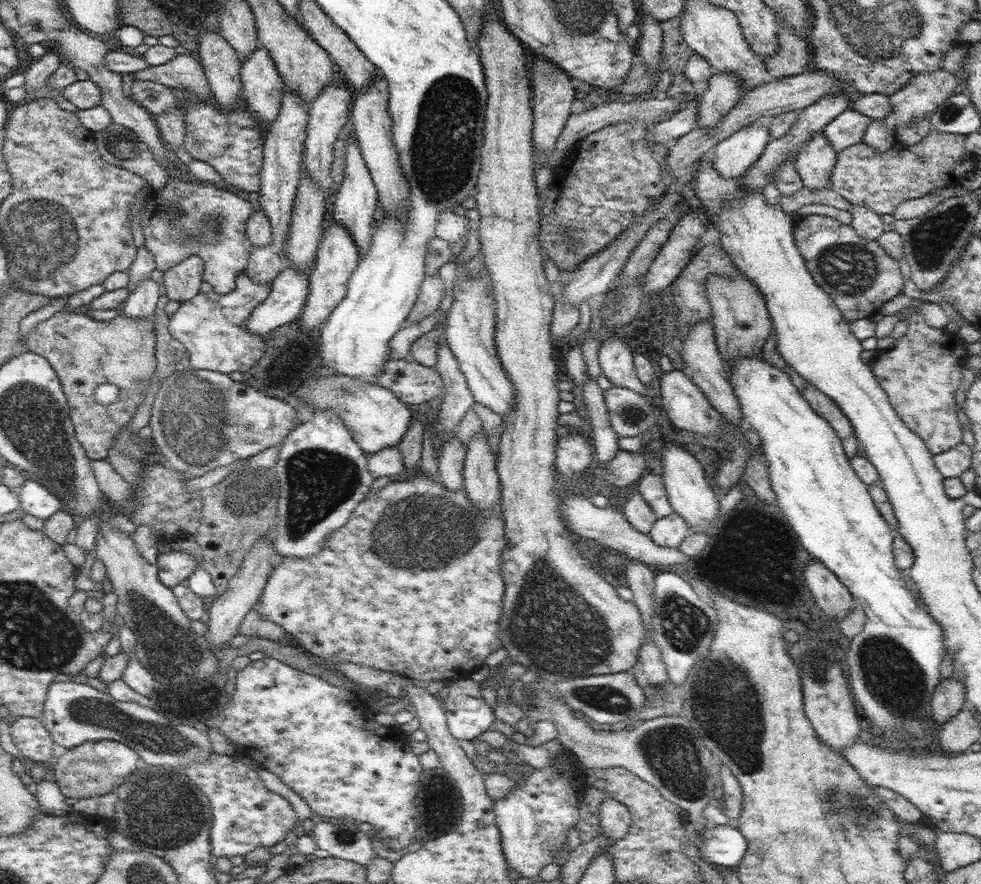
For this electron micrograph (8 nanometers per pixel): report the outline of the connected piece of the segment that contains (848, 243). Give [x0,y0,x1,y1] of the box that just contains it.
[794,214,905,323]

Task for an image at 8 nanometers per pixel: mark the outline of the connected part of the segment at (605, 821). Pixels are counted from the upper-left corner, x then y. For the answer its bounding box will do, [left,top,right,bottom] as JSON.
[599,796,631,841]

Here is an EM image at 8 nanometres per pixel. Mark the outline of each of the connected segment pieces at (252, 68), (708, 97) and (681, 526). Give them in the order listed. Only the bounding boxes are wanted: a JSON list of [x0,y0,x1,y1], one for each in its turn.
[[240,47,284,131],[696,73,743,132],[649,512,691,548]]

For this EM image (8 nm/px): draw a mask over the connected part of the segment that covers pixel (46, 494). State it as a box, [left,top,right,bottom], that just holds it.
[18,476,61,521]

